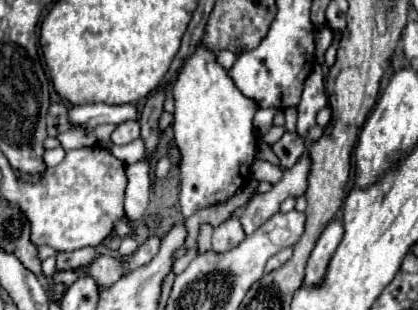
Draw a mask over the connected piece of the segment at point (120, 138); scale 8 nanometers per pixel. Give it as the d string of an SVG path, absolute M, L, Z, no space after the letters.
M138 120L122 122L112 132L112 142L114 144L128 144L128 142L132 142L136 138L140 138L140 122Z

